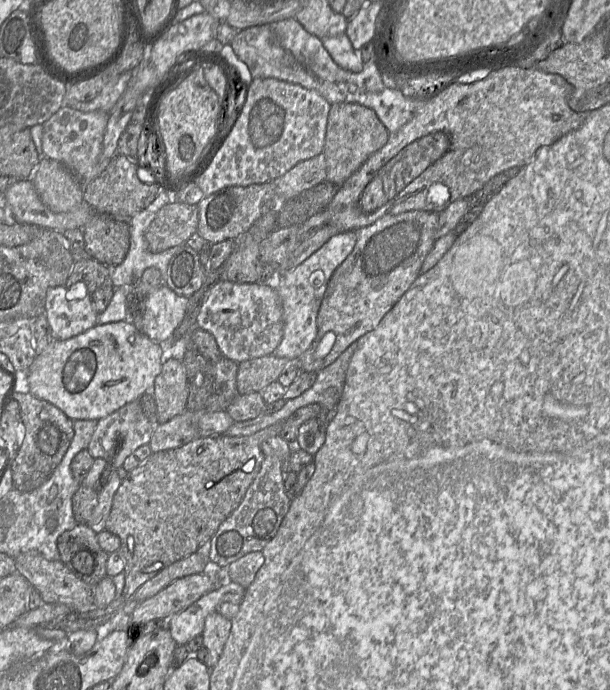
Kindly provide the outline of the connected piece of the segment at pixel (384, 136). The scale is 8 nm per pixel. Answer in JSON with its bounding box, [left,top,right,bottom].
[323,103,390,185]

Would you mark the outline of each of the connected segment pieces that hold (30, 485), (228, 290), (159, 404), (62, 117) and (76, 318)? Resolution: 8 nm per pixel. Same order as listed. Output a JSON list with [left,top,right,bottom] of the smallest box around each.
[[11,383,74,492],[196,279,284,363],[150,355,188,423],[43,106,111,182],[43,282,99,340]]

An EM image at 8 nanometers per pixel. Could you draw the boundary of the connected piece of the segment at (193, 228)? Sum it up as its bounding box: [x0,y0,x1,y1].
[146,198,199,253]

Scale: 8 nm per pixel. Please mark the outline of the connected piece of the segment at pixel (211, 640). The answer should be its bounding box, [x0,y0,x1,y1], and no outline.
[202,612,231,668]

